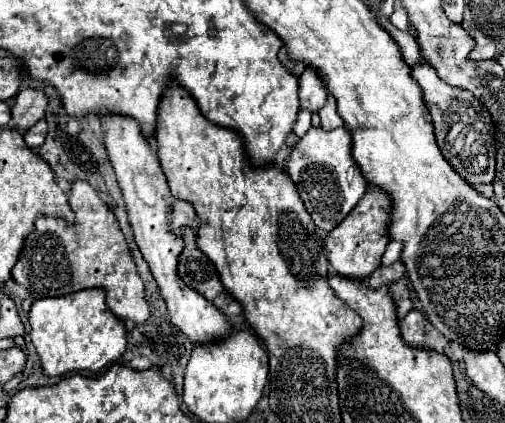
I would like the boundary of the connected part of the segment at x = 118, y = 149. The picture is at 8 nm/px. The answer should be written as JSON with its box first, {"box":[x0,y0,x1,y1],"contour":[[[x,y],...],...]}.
{"box":[100,113,232,343],"contour":[[[106,113],[106,117],[100,117],[100,123],[102,123],[102,137],[104,137],[106,153],[114,167],[120,191],[124,195],[128,221],[132,225],[136,243],[168,305],[170,321],[180,331],[184,331],[184,335],[192,343],[222,339],[232,329],[232,323],[210,301],[206,301],[204,295],[188,287],[178,275],[178,255],[184,251],[184,241],[178,235],[174,235],[170,227],[174,197],[168,189],[168,183],[166,183],[166,177],[162,173],[156,153],[152,151],[150,143],[142,135],[140,123],[126,115],[114,117],[114,113]]]}

